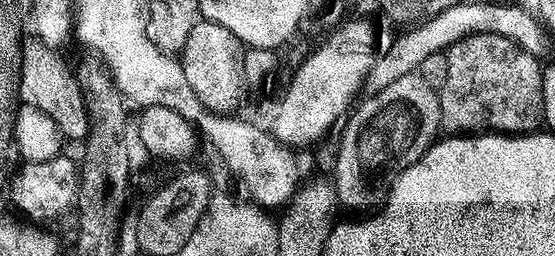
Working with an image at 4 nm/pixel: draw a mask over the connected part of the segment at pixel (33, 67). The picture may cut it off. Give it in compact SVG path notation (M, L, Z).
M28 38L20 45L22 66L20 67L20 98L23 103L38 106L38 110L50 114L58 122L61 137L83 141L88 135L88 111L84 96L76 81L75 71L63 60L57 49L37 38Z

